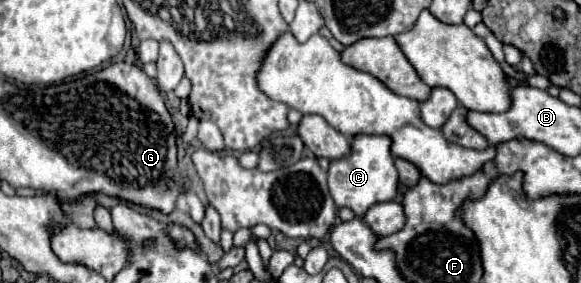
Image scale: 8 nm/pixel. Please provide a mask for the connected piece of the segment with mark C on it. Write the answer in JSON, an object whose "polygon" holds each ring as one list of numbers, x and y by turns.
{"polygon":[[357,135,351,143,351,155,331,161,329,191,335,205,349,207,357,217,363,217,375,203,393,201,397,195,399,179,391,157,391,139,377,135]]}

